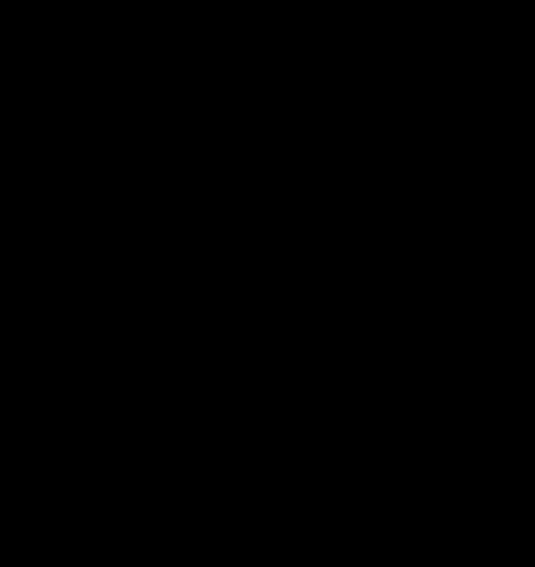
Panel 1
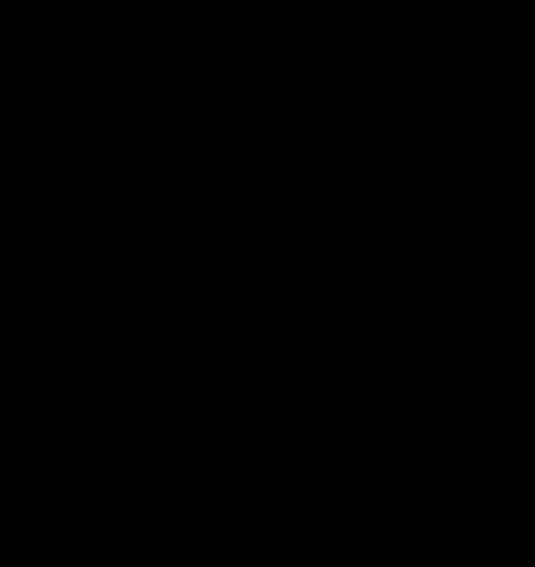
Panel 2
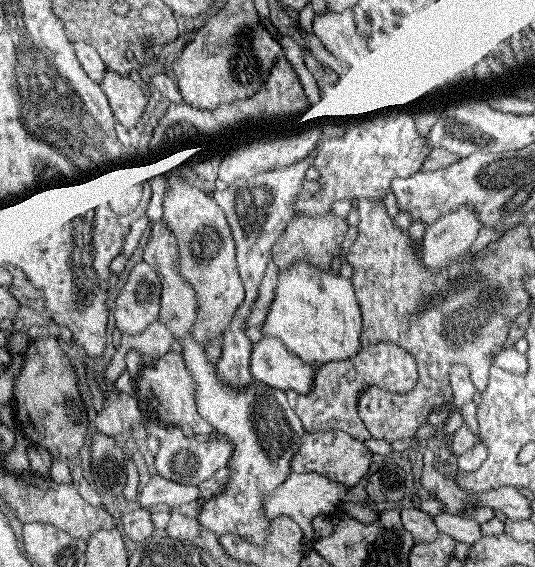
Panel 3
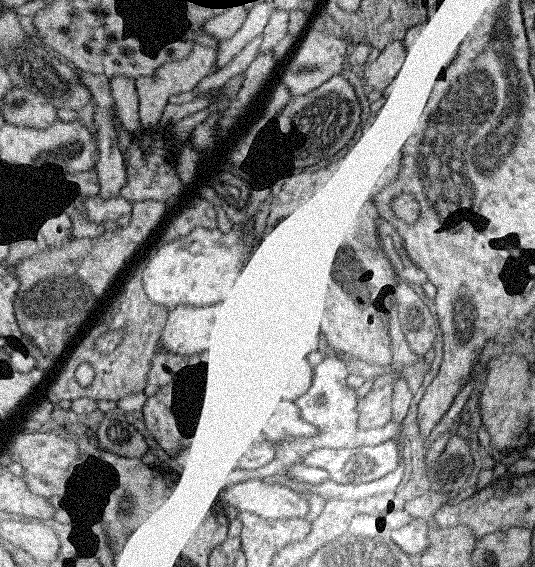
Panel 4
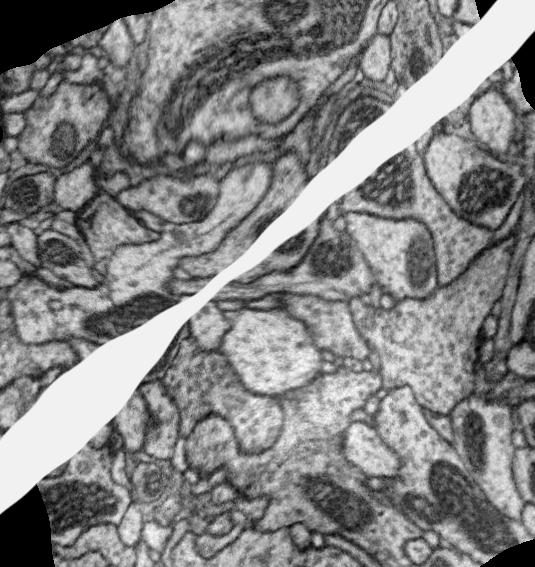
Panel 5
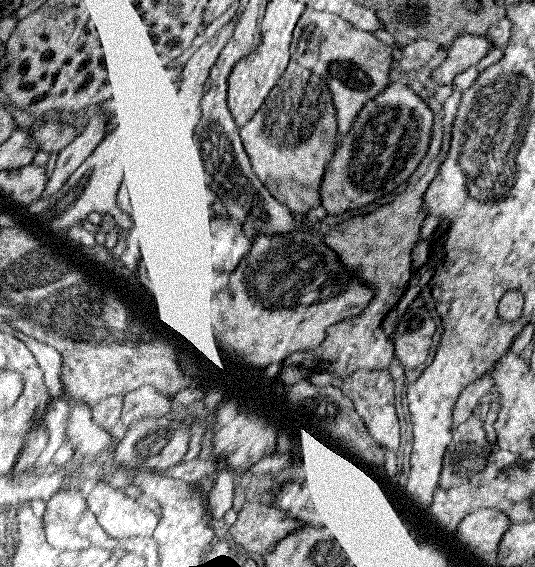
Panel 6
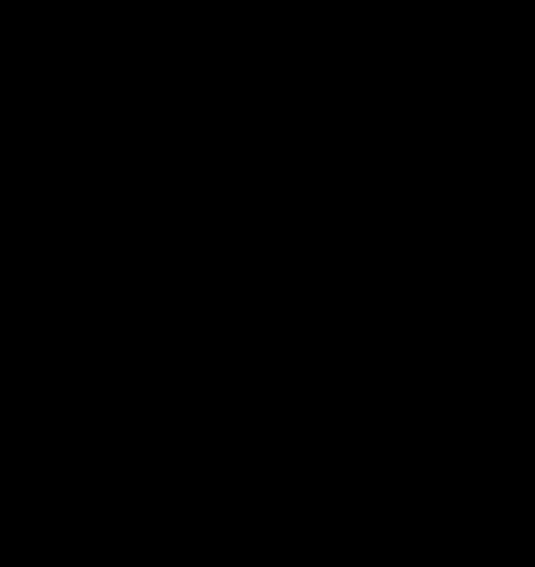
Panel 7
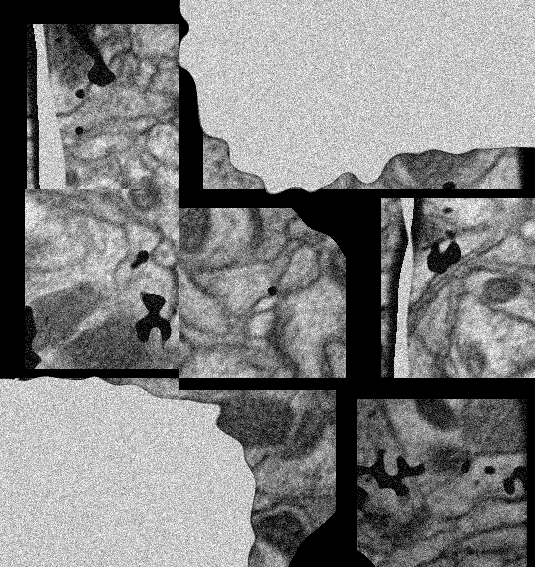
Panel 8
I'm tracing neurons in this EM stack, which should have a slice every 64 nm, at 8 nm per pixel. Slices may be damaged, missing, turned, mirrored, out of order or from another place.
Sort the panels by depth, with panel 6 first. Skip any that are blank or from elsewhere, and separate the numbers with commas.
6, 8, 4, 3, 5

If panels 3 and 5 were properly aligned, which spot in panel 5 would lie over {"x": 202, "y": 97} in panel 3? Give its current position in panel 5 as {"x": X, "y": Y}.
{"x": 430, "y": 162}

